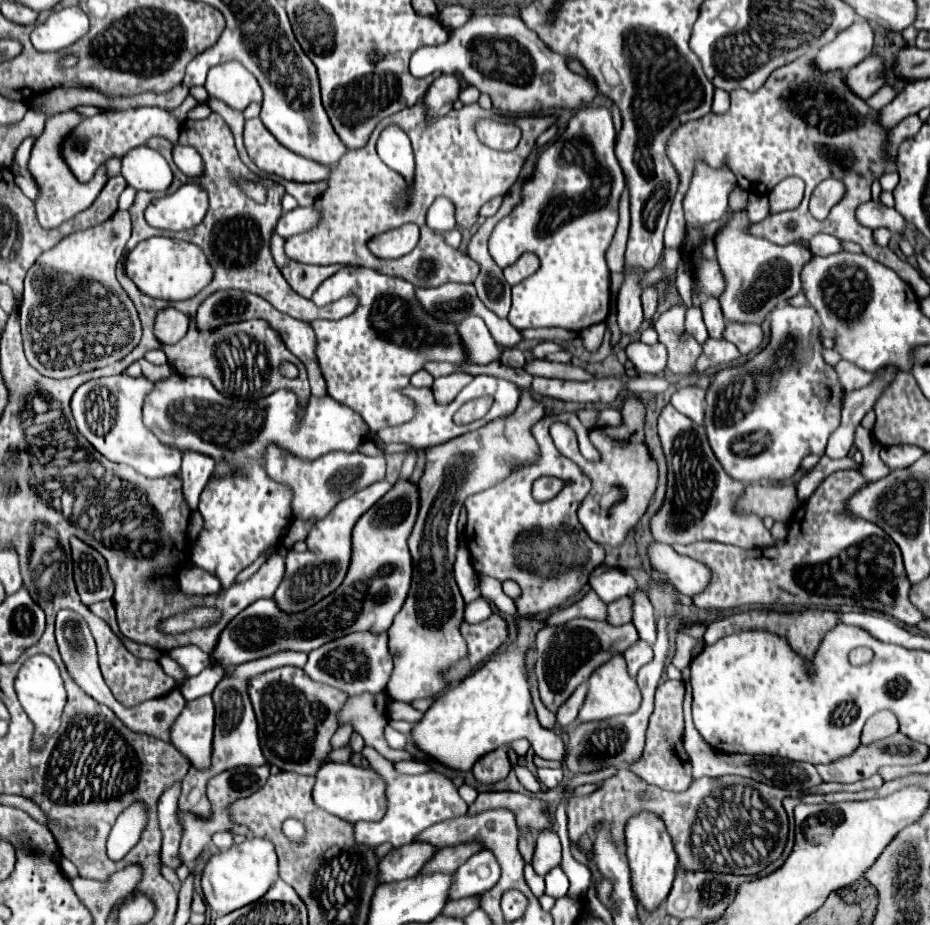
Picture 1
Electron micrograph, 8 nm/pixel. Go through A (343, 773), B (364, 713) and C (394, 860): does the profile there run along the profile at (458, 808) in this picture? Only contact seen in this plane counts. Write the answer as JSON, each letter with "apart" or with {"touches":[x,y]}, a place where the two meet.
{"A":{"touches":[385,797]},"B":{"touches":[379,752]},"C":{"touches":[403,844]}}

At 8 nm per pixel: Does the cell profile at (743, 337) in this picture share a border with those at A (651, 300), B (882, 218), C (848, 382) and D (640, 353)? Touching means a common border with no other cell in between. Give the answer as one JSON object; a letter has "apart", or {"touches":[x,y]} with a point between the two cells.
{"A":"apart","B":"apart","C":"apart","D":"apart"}

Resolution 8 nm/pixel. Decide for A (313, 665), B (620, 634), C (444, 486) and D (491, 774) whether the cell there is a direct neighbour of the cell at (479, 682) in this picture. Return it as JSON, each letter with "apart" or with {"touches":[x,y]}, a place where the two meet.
{"A":"apart","B":{"touches":[535,635]},"C":{"touches":[440,691]},"D":{"touches":[485,754]}}

